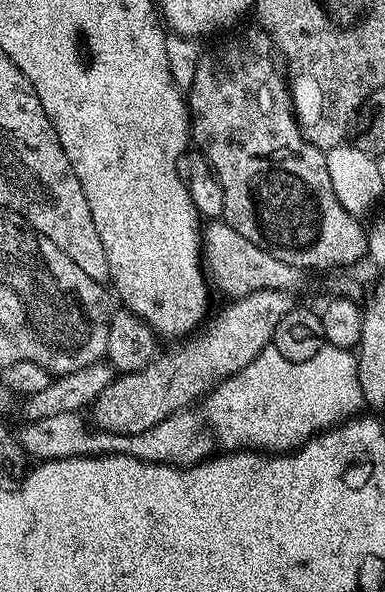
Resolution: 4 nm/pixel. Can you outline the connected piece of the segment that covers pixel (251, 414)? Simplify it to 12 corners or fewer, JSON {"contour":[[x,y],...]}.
{"contour":[[271,343],[139,433],[26,421],[35,462],[129,453],[185,467],[288,453],[361,414],[358,358]]}

